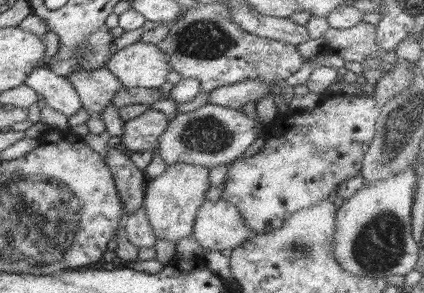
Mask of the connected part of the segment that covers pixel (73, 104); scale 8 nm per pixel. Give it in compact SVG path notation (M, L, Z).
M46 65L33 69L27 75L25 83L46 101L46 105L67 117L74 115L82 108L81 99L71 81L67 77L54 73Z

